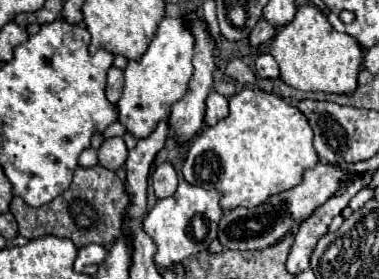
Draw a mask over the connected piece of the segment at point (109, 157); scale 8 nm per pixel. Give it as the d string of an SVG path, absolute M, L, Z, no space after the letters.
M107 138L99 148L99 164L109 170L119 170L127 160L127 146L123 138Z

